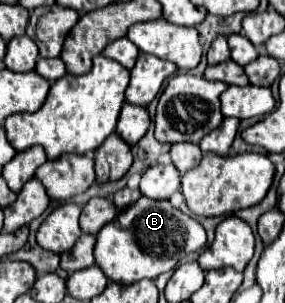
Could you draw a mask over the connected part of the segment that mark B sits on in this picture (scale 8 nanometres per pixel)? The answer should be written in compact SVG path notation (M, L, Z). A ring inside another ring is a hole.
M140 197L100 229L96 235L94 257L108 281L130 285L140 279L156 279L160 273L174 269L182 257L200 251L204 245L206 231L198 221L172 207L168 201Z

